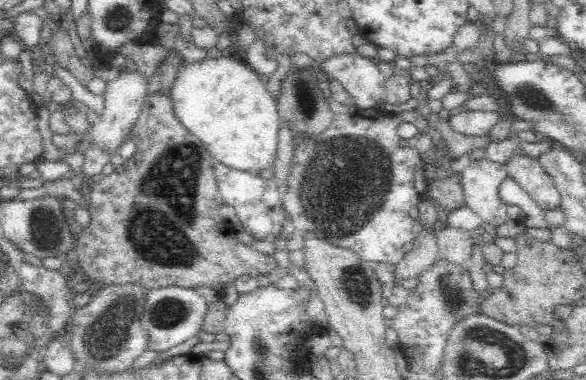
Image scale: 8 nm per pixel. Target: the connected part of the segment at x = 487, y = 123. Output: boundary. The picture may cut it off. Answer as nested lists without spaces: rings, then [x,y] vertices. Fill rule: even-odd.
[[[462,111],[448,118],[449,128],[466,136],[485,136],[498,122],[497,111]]]

